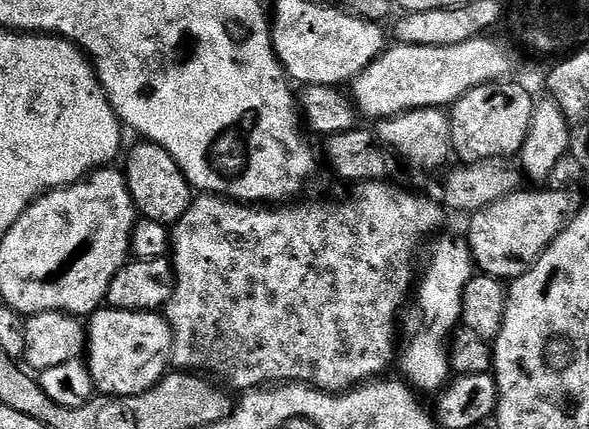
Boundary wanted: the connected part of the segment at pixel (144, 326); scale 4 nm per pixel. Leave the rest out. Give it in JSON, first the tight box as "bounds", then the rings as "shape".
{"bounds":[84,309,170,396],"shape":[[[99,309],[89,316],[84,331],[84,351],[90,354],[90,376],[103,396],[147,391],[167,370],[169,350],[170,325],[161,314],[153,311]]]}

